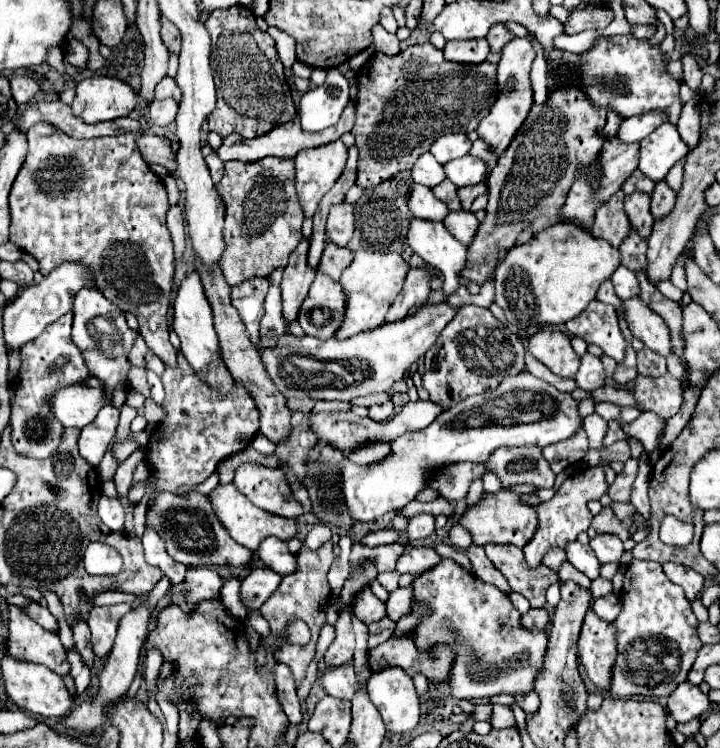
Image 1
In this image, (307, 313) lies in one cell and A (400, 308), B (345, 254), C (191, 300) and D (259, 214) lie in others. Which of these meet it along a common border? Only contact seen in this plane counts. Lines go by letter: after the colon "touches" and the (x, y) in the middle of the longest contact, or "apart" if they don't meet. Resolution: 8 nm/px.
A: apart
B: touches (328, 275)
C: apart
D: apart

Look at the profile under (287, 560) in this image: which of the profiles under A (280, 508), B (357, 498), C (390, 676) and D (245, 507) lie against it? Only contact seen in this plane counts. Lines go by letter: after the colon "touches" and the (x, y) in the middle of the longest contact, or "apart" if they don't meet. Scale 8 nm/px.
A: apart
B: apart
C: apart
D: touches (268, 538)

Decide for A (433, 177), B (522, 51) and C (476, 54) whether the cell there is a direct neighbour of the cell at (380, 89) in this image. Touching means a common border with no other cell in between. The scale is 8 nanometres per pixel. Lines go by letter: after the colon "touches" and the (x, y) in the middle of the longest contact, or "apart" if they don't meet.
A: touches (418, 157)
B: touches (496, 98)
C: touches (459, 62)

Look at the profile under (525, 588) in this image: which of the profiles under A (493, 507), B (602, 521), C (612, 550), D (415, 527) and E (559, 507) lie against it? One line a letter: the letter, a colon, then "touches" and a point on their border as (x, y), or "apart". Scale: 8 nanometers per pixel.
A: touches (504, 543)
B: apart
C: apart
D: apart
E: touches (525, 562)

